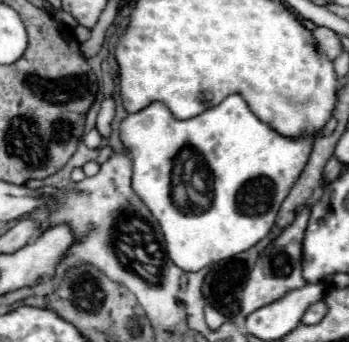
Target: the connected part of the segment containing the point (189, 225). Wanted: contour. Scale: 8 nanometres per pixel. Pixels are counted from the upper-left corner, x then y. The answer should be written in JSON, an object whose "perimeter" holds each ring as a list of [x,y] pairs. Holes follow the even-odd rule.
{"perimeter":[[[232,94],[224,98],[218,106],[208,108],[206,112],[188,120],[176,120],[162,102],[152,102],[144,110],[128,114],[120,122],[120,140],[134,164],[134,176],[132,176],[134,192],[160,222],[164,252],[168,254],[163,258],[170,258],[178,268],[186,272],[196,272],[212,262],[234,258],[236,254],[252,248],[270,232],[282,200],[288,196],[290,188],[294,186],[294,182],[298,180],[300,172],[308,162],[314,136],[286,138],[278,134],[248,108],[246,100],[240,94]],[[184,146],[196,148],[206,158],[208,168],[212,172],[212,198],[204,200],[204,206],[190,206],[190,214],[180,212],[170,198],[172,164],[176,154]]]}

